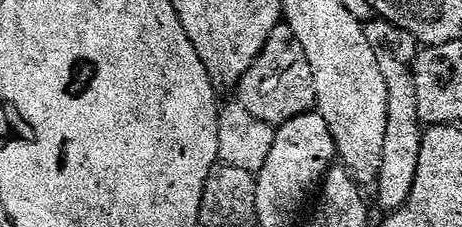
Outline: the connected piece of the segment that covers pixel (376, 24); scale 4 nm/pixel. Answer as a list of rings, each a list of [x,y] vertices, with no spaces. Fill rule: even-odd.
[[[373,18],[364,23],[364,30],[366,32],[366,40],[369,43],[369,48],[373,50],[373,58],[377,61],[377,68],[381,73],[381,78],[385,83],[386,90],[386,118],[385,118],[385,138],[382,140],[382,150],[379,153],[379,160],[375,170],[376,176],[380,178],[381,192],[383,194],[379,198],[379,204],[385,207],[386,211],[399,209],[402,202],[407,199],[407,194],[411,190],[412,173],[403,166],[399,161],[402,160],[407,148],[407,166],[413,168],[419,154],[419,144],[421,140],[421,128],[417,120],[415,112],[415,100],[413,94],[412,78],[410,74],[411,57],[417,52],[419,48],[418,42],[411,33],[405,32],[403,29],[396,28],[391,22],[386,19]]]

